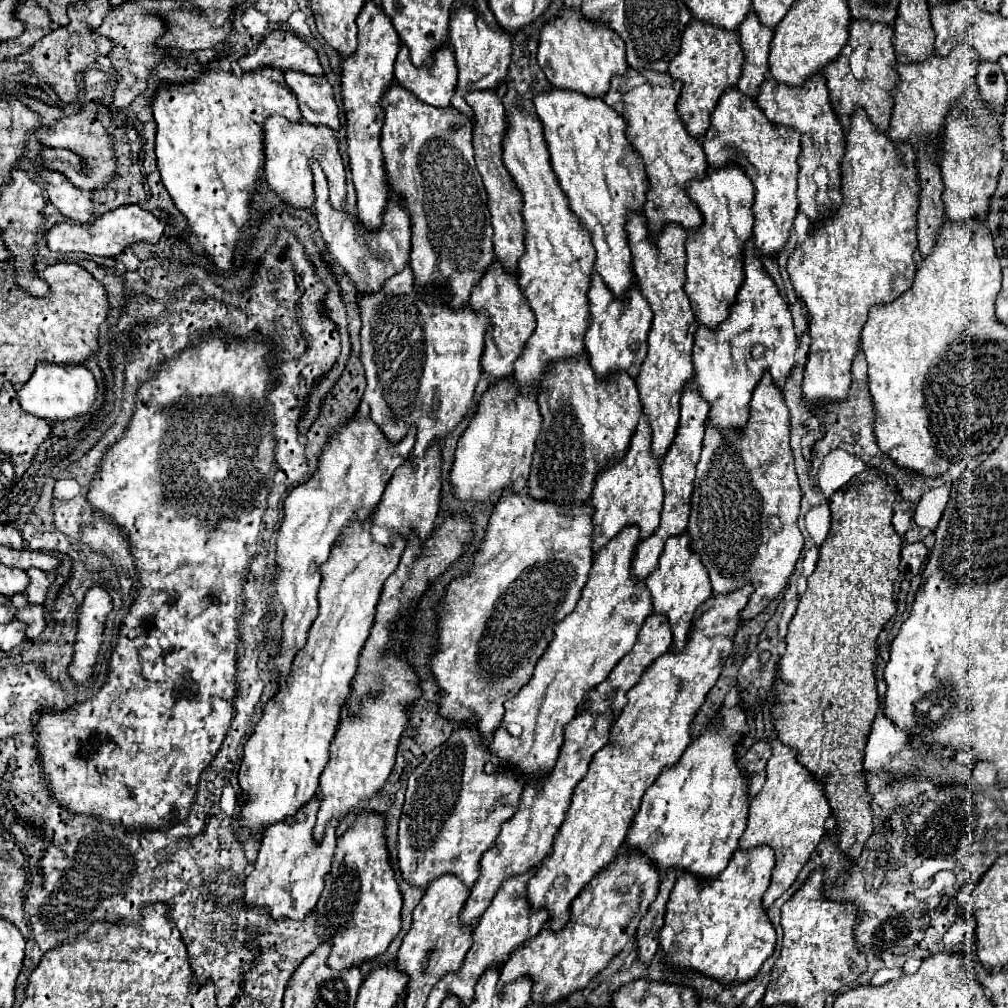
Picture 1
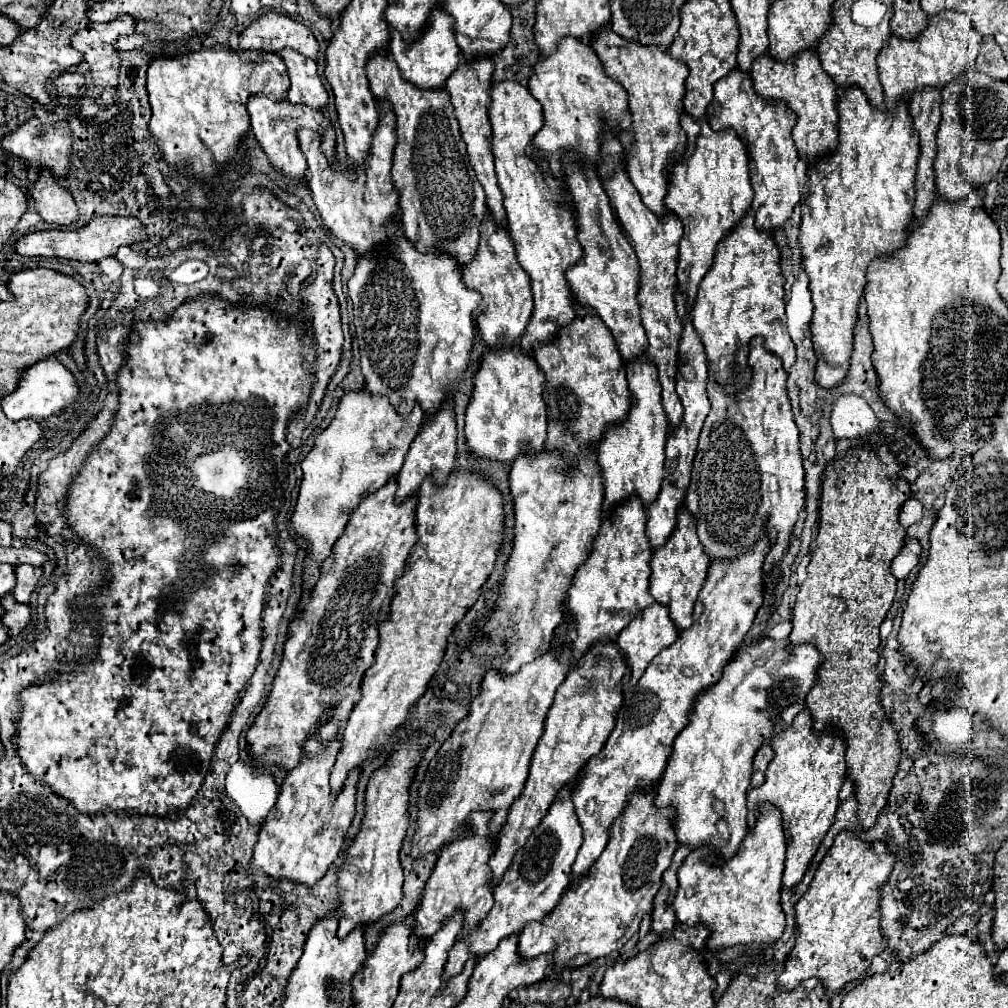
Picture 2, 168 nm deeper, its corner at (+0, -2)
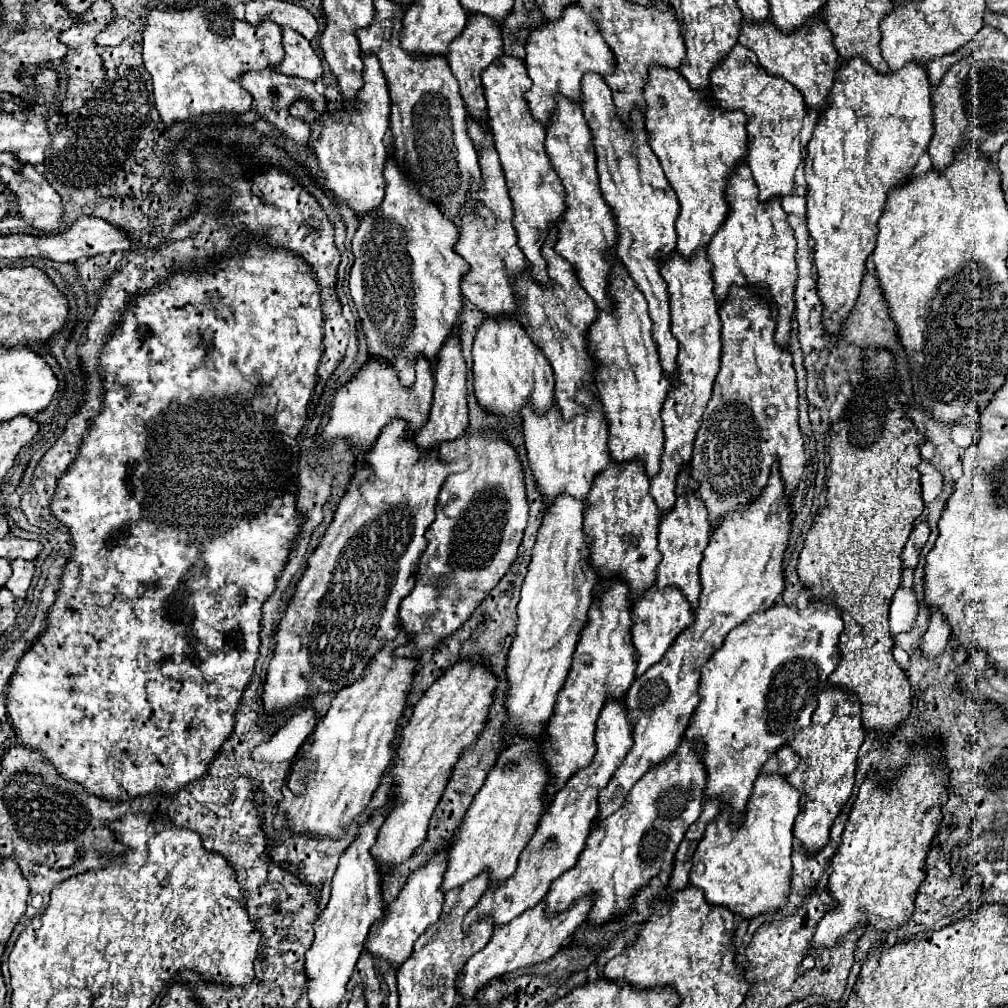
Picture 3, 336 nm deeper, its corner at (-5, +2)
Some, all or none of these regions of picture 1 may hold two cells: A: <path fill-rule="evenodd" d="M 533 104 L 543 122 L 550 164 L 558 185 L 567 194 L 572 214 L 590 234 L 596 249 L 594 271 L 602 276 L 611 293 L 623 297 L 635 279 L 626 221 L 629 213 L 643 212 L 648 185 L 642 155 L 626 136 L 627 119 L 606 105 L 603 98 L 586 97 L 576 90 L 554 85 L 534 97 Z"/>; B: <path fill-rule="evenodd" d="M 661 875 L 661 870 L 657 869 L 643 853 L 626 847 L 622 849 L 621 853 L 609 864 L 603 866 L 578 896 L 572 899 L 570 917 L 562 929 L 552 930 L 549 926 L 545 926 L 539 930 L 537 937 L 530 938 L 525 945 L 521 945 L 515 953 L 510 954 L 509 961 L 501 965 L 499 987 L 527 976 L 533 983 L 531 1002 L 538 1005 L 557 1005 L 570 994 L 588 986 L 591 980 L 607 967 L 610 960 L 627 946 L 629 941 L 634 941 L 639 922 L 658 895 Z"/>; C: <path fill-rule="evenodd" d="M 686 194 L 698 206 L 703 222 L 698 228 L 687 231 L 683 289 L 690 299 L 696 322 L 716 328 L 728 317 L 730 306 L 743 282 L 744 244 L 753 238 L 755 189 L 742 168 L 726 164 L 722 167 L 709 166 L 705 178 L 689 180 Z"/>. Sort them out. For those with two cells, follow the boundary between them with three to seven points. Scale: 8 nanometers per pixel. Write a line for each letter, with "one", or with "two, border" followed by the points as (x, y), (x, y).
A: one
B: one
C: one

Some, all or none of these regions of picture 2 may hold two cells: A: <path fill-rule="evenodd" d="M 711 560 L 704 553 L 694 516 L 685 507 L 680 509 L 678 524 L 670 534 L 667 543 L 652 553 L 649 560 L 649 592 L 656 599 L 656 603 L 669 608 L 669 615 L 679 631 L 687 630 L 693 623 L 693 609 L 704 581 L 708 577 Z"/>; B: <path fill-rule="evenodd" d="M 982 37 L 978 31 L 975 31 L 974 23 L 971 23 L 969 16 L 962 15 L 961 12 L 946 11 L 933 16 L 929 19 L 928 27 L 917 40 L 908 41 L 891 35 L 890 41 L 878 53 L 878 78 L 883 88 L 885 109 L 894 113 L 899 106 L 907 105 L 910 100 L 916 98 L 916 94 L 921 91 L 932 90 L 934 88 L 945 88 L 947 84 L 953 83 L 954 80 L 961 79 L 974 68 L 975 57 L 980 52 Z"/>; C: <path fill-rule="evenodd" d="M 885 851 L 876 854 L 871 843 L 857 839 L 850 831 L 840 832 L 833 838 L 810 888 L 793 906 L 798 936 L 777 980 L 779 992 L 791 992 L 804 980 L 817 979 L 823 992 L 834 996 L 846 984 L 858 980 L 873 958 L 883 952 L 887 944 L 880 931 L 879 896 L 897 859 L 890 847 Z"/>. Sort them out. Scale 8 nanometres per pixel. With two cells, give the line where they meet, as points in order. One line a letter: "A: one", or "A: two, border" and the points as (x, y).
A: one
B: one
C: one

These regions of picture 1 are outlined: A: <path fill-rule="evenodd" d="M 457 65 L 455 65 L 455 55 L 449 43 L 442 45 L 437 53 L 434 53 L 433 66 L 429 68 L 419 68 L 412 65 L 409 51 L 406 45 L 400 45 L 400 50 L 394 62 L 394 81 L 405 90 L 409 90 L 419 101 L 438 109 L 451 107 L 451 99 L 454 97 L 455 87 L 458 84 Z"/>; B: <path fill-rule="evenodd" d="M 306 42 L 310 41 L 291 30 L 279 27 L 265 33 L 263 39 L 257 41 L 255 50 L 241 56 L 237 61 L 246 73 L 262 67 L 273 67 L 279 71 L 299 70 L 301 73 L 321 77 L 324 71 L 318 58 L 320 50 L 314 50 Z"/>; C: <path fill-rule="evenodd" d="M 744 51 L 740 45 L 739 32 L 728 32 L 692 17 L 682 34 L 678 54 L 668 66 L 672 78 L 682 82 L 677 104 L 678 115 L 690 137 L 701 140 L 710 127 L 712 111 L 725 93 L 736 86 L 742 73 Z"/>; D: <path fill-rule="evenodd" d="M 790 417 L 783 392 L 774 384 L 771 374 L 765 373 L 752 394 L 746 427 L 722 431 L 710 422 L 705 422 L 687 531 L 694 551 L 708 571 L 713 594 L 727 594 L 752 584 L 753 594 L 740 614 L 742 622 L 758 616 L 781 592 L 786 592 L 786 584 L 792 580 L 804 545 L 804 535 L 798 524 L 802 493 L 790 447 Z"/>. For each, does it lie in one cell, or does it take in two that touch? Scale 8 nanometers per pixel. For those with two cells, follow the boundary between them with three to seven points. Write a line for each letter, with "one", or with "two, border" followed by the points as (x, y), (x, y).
A: one
B: one
C: one
D: one

